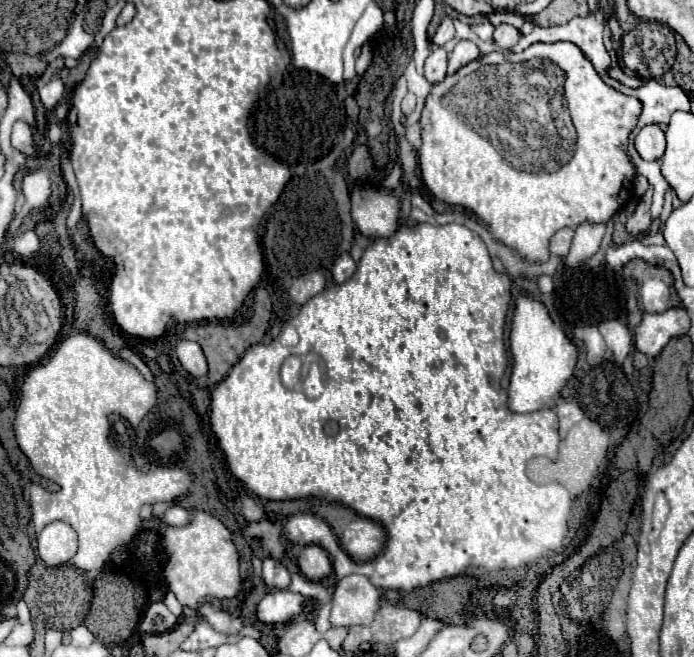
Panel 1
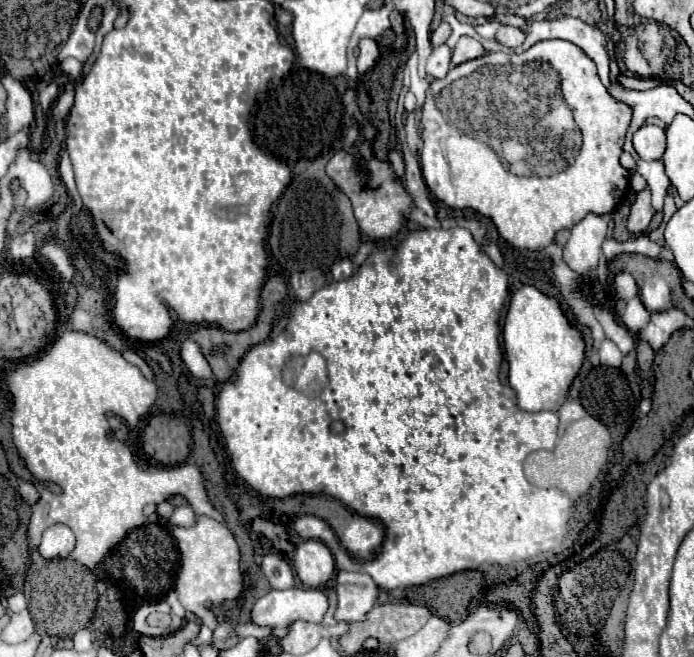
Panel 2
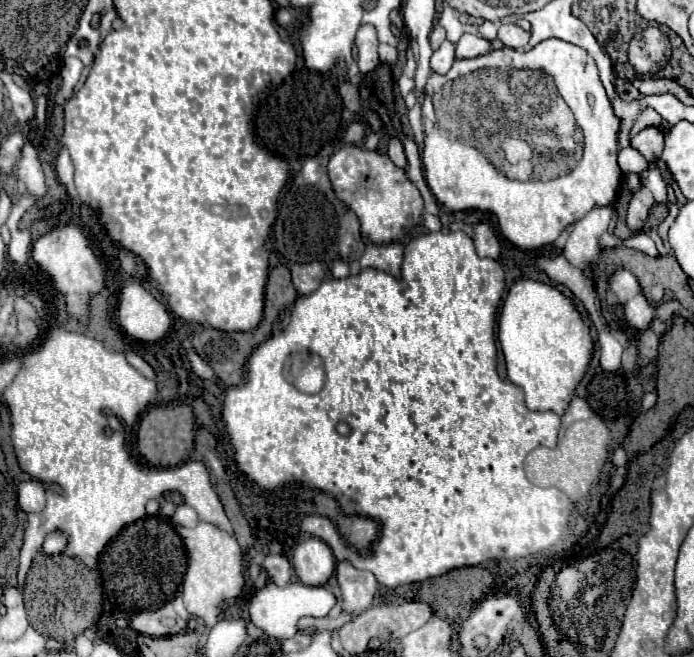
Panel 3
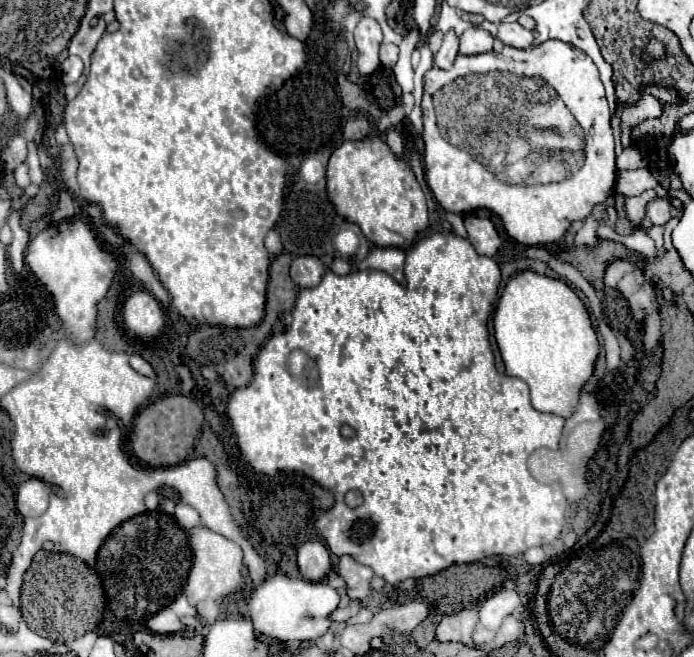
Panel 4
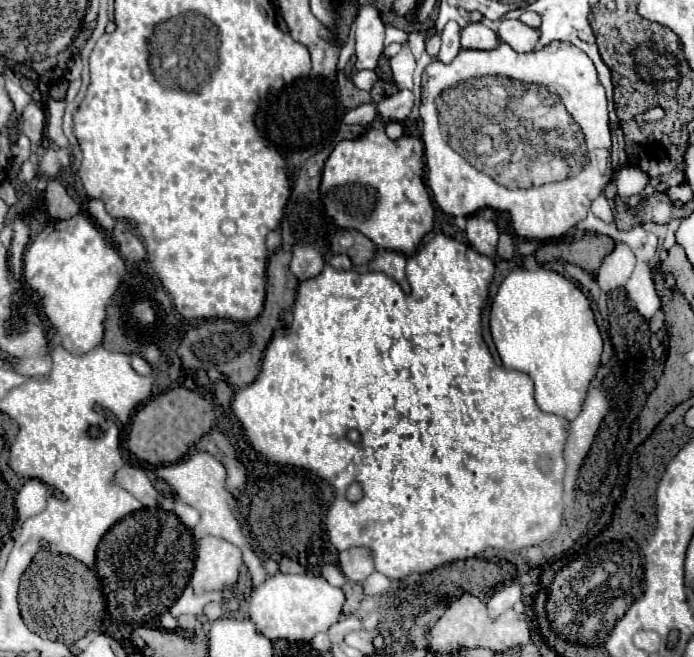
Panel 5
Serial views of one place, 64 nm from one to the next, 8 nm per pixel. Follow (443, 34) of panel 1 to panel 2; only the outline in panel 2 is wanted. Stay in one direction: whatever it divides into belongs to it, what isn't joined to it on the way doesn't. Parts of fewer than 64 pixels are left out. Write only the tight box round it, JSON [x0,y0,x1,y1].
[432,22,452,48]

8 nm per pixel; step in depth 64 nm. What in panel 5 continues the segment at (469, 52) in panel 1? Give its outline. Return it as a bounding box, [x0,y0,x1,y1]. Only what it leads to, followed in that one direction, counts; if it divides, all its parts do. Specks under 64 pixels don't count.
[460,22,498,50]

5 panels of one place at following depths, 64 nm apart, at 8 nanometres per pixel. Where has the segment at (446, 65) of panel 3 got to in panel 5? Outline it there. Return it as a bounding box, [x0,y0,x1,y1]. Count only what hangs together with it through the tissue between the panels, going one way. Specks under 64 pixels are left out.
[436,22,460,64]

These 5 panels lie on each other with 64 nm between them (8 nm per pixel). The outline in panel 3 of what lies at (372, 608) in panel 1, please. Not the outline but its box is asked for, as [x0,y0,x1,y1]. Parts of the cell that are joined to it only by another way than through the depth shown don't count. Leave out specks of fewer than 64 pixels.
[336,562,378,616]

